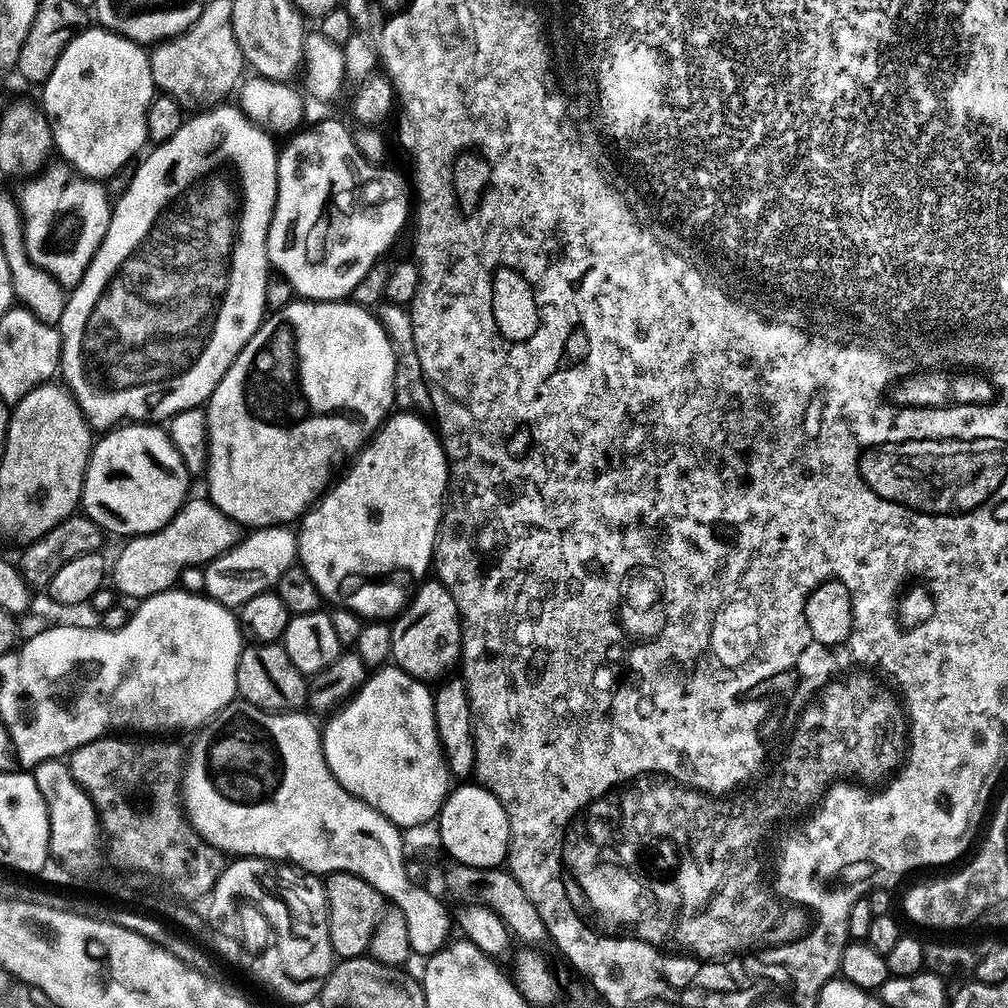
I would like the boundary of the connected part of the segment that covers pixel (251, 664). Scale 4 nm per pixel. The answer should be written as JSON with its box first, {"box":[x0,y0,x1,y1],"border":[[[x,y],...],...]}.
{"box":[236,642,310,712],"border":[[[252,642],[241,647],[236,671],[236,691],[243,703],[253,704],[255,708],[261,708],[264,712],[299,712],[309,703],[310,684],[304,680],[307,680],[305,673],[300,672],[298,666],[294,666],[294,662],[290,662],[290,654],[286,654],[283,643]]]}

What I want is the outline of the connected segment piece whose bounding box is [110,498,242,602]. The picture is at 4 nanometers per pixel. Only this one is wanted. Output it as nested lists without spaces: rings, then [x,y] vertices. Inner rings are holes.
[[[189,498],[184,501],[178,514],[174,514],[174,518],[170,518],[170,522],[166,522],[166,526],[145,536],[133,536],[125,543],[128,545],[117,554],[116,561],[114,559],[111,561],[110,580],[112,584],[116,583],[114,588],[120,596],[121,594],[129,596],[132,602],[139,602],[146,599],[147,596],[175,589],[184,568],[207,566],[214,558],[226,554],[226,550],[233,548],[240,539],[242,539],[241,525],[236,524],[226,514],[222,514],[222,510],[218,510],[218,506],[214,506],[211,500]]]

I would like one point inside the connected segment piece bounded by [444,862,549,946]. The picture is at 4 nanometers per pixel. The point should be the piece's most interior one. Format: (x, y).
(495, 888)

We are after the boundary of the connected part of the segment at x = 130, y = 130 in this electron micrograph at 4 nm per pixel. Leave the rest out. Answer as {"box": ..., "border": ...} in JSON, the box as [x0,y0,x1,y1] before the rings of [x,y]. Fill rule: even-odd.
{"box":[42,26,158,181],"border":[[[88,26],[77,32],[75,38],[62,50],[58,66],[42,85],[42,111],[52,131],[52,142],[57,153],[64,155],[63,163],[81,176],[103,181],[112,176],[131,156],[141,155],[140,147],[149,143],[146,114],[152,97],[158,89],[148,61],[149,53],[139,44],[99,26]]]}

